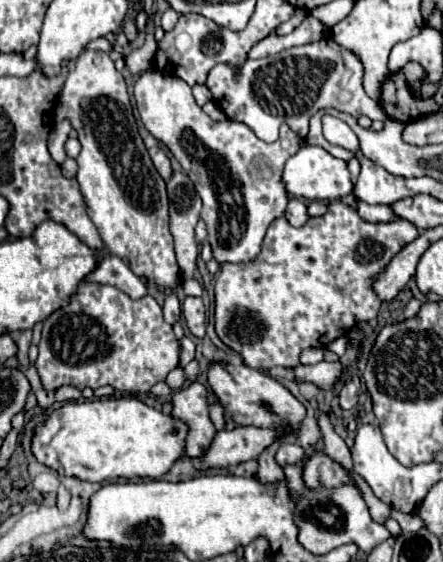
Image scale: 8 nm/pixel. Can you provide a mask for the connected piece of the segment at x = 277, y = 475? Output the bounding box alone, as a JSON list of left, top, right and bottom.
[257,444,285,484]

